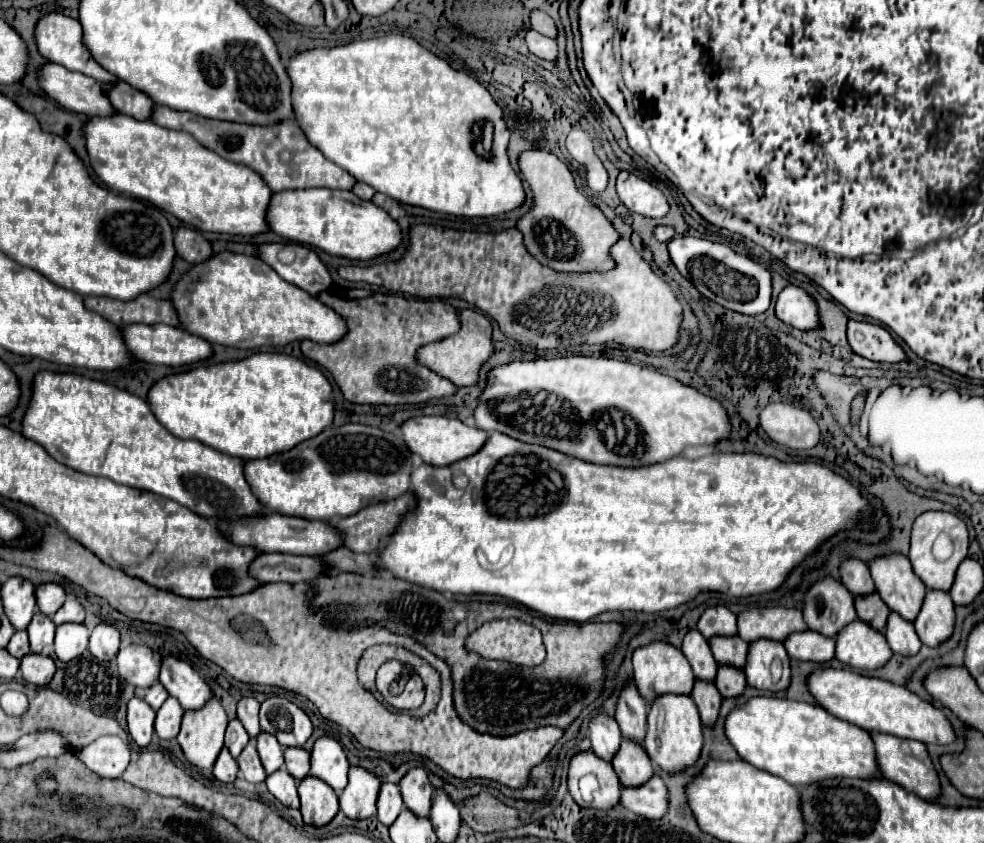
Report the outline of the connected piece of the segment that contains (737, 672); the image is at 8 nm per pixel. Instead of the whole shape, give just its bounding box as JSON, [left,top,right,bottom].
[714,665,746,697]

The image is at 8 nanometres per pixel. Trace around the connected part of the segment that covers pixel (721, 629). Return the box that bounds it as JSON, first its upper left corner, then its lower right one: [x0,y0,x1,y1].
[698,605,738,639]

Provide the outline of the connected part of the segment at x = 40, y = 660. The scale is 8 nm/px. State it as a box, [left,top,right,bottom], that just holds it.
[20,653,56,687]

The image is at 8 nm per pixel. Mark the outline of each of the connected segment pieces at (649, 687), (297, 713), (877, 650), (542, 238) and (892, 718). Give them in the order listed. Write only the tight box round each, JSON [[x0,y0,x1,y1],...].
[[632,641,694,701],[260,695,312,747],[836,619,892,669],[516,149,620,273],[806,667,954,745]]

